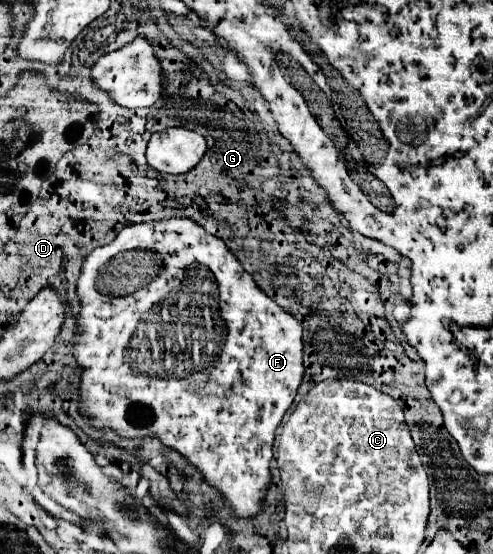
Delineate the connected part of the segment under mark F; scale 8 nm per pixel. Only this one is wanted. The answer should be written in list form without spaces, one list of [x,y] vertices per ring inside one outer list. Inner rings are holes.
[[[173,217],[173,219],[169,219],[169,221],[147,221],[147,223],[137,223],[137,225],[129,225],[129,227],[125,227],[125,229],[123,229],[123,231],[119,231],[119,235],[117,235],[117,237],[115,237],[115,239],[113,239],[113,243],[107,243],[107,245],[103,245],[103,247],[97,247],[97,249],[93,249],[93,251],[91,251],[91,255],[89,255],[89,257],[87,257],[87,259],[85,259],[85,263],[83,263],[83,269],[81,269],[81,277],[79,277],[79,281],[77,281],[77,295],[79,295],[79,299],[81,299],[81,313],[79,313],[79,319],[77,319],[77,325],[79,325],[79,335],[77,335],[77,339],[75,339],[75,349],[73,349],[73,355],[75,355],[75,359],[77,359],[77,363],[79,363],[79,365],[81,365],[81,367],[83,367],[83,375],[81,375],[81,407],[79,407],[79,413],[83,413],[83,415],[89,415],[89,417],[91,417],[91,425],[93,425],[93,427],[113,427],[113,429],[115,429],[115,431],[117,431],[117,433],[119,433],[119,435],[121,435],[121,437],[145,437],[145,435],[157,435],[157,437],[159,437],[159,439],[161,439],[161,441],[163,441],[163,445],[167,445],[167,447],[173,447],[173,449],[177,449],[177,451],[179,451],[179,453],[183,453],[183,455],[185,455],[185,457],[187,457],[187,459],[189,459],[189,461],[191,461],[191,463],[193,463],[193,465],[195,465],[195,467],[197,467],[197,469],[199,469],[199,471],[201,471],[201,473],[203,473],[203,477],[205,477],[205,479],[207,479],[207,481],[209,481],[209,483],[211,483],[211,485],[213,485],[213,487],[217,487],[217,489],[219,489],[219,491],[221,491],[221,493],[223,493],[223,495],[225,495],[225,499],[227,499],[227,503],[229,503],[229,505],[231,505],[231,507],[233,507],[233,509],[235,509],[235,513],[237,513],[237,515],[239,515],[239,517],[251,517],[251,515],[255,515],[255,513],[257,513],[257,511],[259,511],[259,503],[261,503],[261,499],[263,499],[263,497],[265,497],[265,491],[267,491],[267,487],[269,487],[269,483],[271,483],[271,473],[269,473],[269,461],[271,461],[271,457],[273,457],[273,453],[271,453],[271,447],[273,447],[273,437],[275,437],[275,429],[277,429],[277,425],[279,425],[279,423],[281,423],[281,419],[283,419],[283,415],[285,415],[285,413],[287,413],[287,409],[289,409],[289,407],[291,407],[291,403],[293,403],[293,399],[295,399],[295,393],[297,393],[297,387],[299,387],[299,383],[301,383],[301,379],[303,379],[303,343],[301,343],[301,325],[299,325],[299,323],[297,323],[297,319],[295,319],[295,317],[293,317],[293,315],[289,315],[289,313],[287,313],[287,311],[283,311],[283,309],[281,309],[281,307],[279,307],[279,305],[277,305],[277,303],[273,303],[273,299],[271,299],[271,297],[267,297],[267,293],[265,293],[265,291],[263,291],[263,289],[261,289],[261,287],[259,287],[259,285],[257,285],[257,283],[255,283],[255,281],[253,281],[253,277],[251,277],[251,275],[249,275],[249,273],[247,273],[247,271],[245,271],[245,269],[243,269],[243,265],[241,265],[241,263],[239,263],[239,259],[237,259],[237,257],[235,257],[235,255],[233,255],[233,253],[231,253],[231,251],[229,251],[229,247],[227,247],[227,245],[225,245],[225,243],[223,243],[223,239],[219,239],[219,237],[215,237],[215,235],[211,235],[211,233],[207,233],[207,231],[205,231],[205,229],[203,229],[203,227],[201,227],[201,225],[199,225],[199,223],[195,223],[195,221],[193,221],[193,219],[187,219],[187,217],[183,217],[183,219],[177,219],[177,217]],[[157,261],[159,261],[159,263],[161,263],[161,265],[163,265],[163,267],[165,267],[165,271],[159,271],[159,269],[157,269]],[[195,363],[199,363],[199,365],[209,365],[209,367],[207,367],[207,369],[201,369],[201,371],[195,371],[195,373],[189,373],[189,375],[187,375],[187,377],[177,377],[177,373],[171,373],[171,371],[169,371],[169,369],[167,369],[167,367],[169,367],[169,365],[195,365]]]

